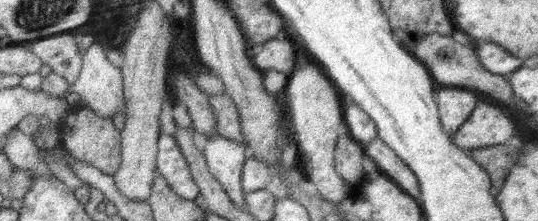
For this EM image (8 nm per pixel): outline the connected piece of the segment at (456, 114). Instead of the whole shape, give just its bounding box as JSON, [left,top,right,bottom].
[435,87,477,137]

